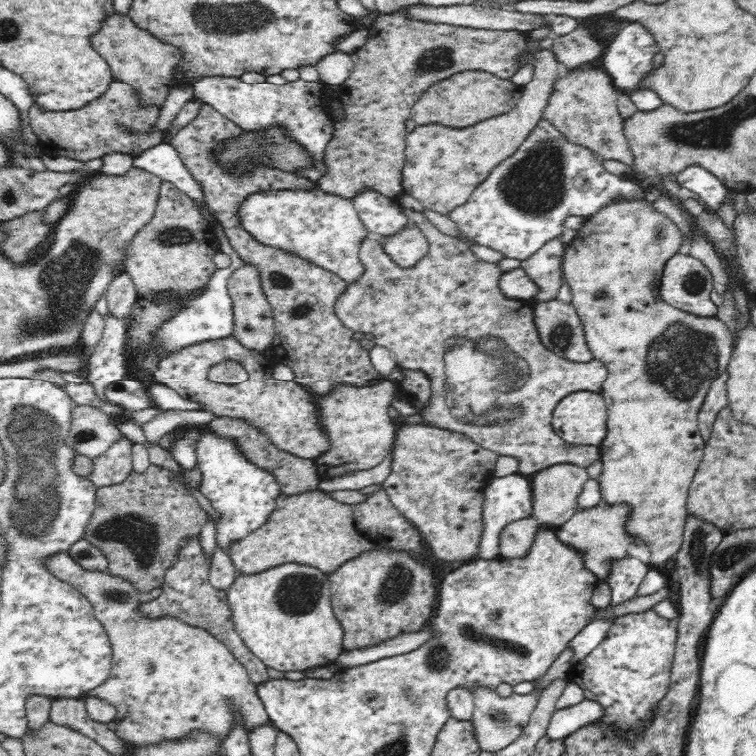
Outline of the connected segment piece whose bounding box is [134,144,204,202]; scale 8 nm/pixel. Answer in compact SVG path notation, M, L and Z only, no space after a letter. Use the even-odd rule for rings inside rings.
M158 144L142 150L138 156L134 156L134 166L162 178L162 182L172 182L188 198L198 198L200 202L204 202L200 186L188 172L184 160L172 144Z

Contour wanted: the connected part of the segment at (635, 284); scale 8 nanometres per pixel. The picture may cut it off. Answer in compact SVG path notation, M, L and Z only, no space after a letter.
M638 198L638 200L612 200L608 204L604 204L596 214L592 214L590 218L586 218L586 222L582 224L582 228L578 230L578 236L572 244L566 246L566 254L562 260L562 274L566 284L572 290L572 306L576 308L578 316L584 322L584 330L586 330L586 338L588 338L588 346L594 354L594 358L598 362L604 362L608 368L608 378L604 382L604 388L600 390L600 394L606 400L608 406L608 434L600 444L600 460L604 464L604 470L598 478L600 482L600 494L604 498L604 502L608 506L628 506L628 520L626 520L626 532L632 534L636 538L638 544L648 546L650 550L650 566L654 564L662 564L670 558L676 556L676 552L680 550L682 542L684 542L684 522L688 516L688 496L690 496L690 484L694 480L694 474L704 458L704 448L706 442L702 438L700 432L700 424L698 424L698 410L702 406L702 402L706 400L706 392L710 388L710 384L726 378L726 368L730 362L730 354L732 354L732 344L734 344L734 334L730 330L730 326L726 326L726 322L722 322L718 316L696 316L690 312L684 312L680 308L674 308L666 302L660 300L660 282L662 282L662 274L664 274L664 266L666 262L684 252L684 232L662 212L658 212L654 208L654 202L648 202L646 198Z

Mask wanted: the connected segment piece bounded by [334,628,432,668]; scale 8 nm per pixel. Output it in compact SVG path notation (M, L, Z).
M422 628L420 632L398 634L394 638L388 638L384 642L378 642L378 644L368 644L368 646L354 648L354 650L342 650L336 656L334 666L336 668L356 668L356 666L370 664L370 662L376 662L376 660L382 660L382 658L408 654L408 652L416 650L418 646L426 644L426 640L430 636L432 636L432 632L428 628Z

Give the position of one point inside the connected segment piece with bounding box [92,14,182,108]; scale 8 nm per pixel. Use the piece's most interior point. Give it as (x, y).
(145, 62)

